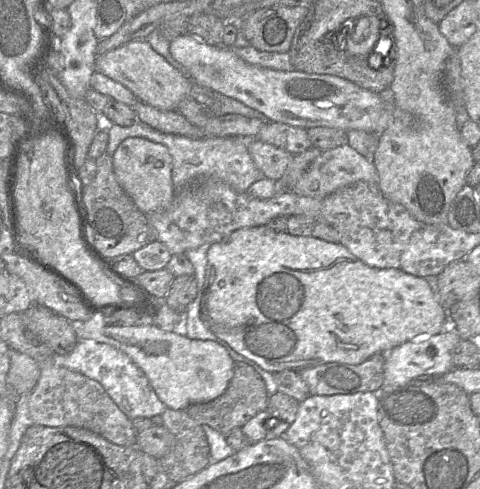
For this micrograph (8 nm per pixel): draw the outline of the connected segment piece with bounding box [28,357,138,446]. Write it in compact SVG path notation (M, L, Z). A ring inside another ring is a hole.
M52 358L38 362L40 378L29 397L32 423L46 427L73 426L90 430L118 446L135 446L138 432L97 381L58 366Z

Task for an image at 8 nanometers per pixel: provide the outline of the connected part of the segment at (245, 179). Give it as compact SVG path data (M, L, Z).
M139 121L131 126L106 124L108 144L106 152L113 155L118 145L128 137L141 137L166 146L172 156L172 181L174 195L179 188L196 180L219 179L238 193L247 192L248 188L263 177L250 156L248 139L241 136L202 137L192 139L181 135L159 132Z

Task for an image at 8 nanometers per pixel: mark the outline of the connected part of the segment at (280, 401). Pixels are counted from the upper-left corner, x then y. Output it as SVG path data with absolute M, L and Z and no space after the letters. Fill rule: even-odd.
M281 392L269 396L268 401L268 437L279 438L295 421L299 402Z

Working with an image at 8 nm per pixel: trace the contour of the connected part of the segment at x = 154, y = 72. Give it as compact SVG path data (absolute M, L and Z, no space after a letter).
M135 40L97 55L95 72L99 72L129 89L137 100L152 107L175 111L179 103L189 96L191 80L169 64L144 40Z

